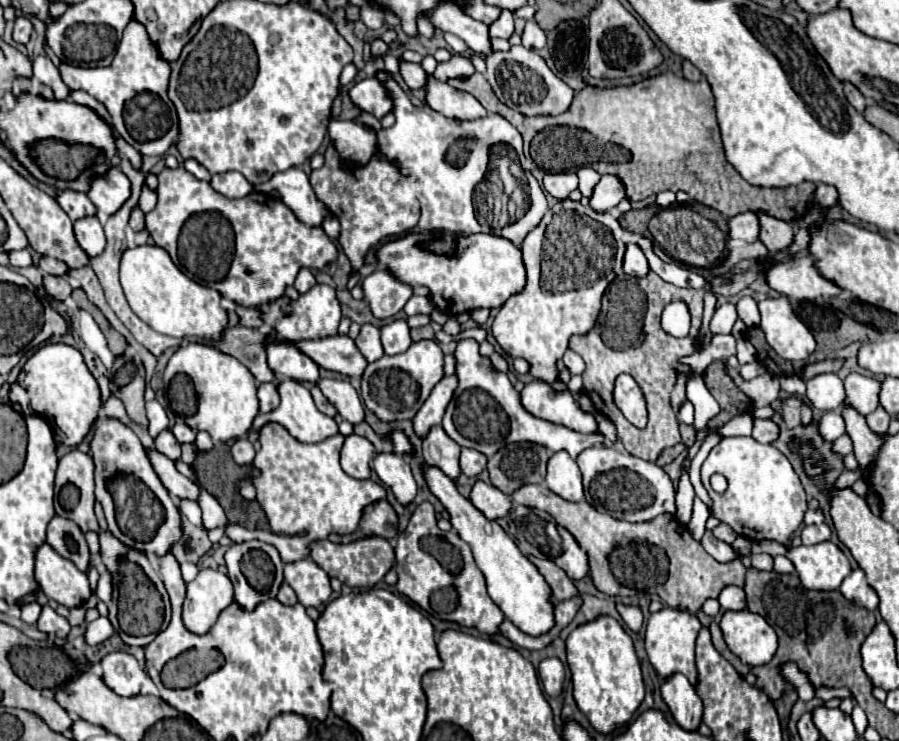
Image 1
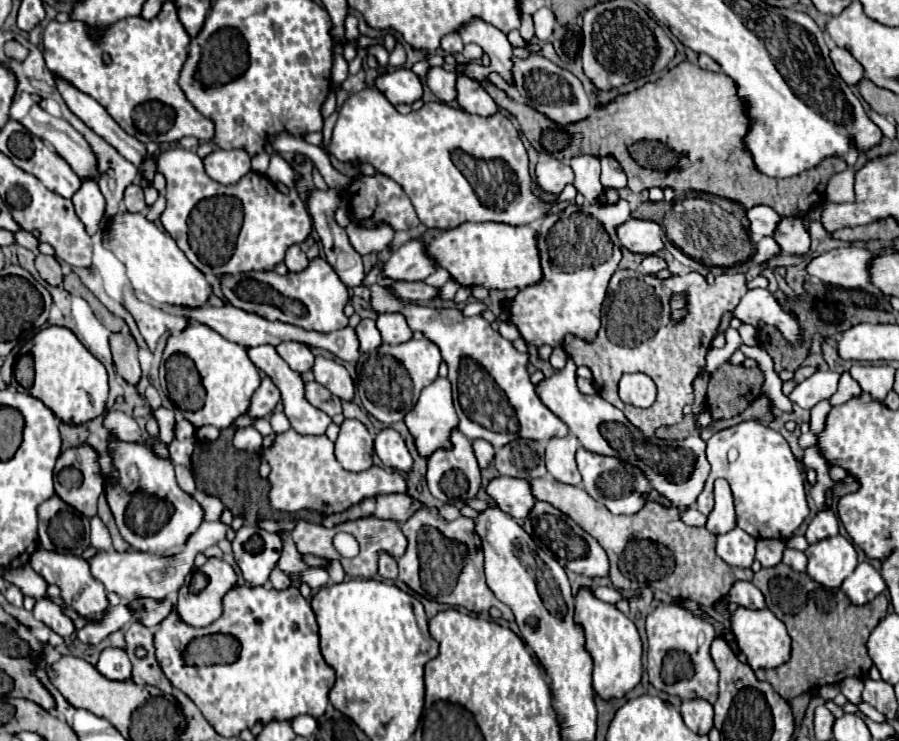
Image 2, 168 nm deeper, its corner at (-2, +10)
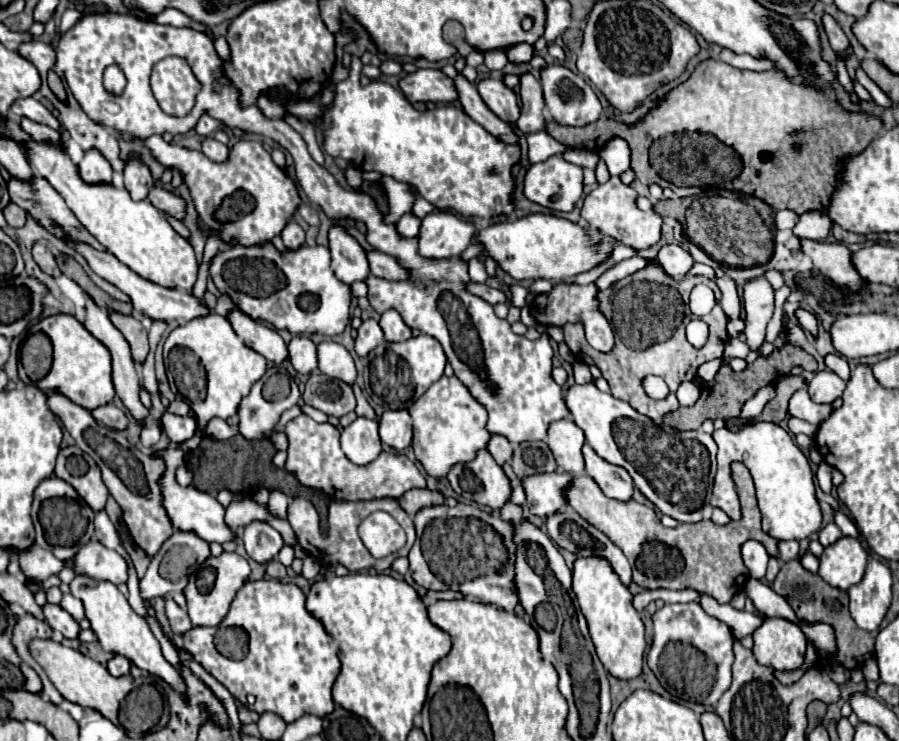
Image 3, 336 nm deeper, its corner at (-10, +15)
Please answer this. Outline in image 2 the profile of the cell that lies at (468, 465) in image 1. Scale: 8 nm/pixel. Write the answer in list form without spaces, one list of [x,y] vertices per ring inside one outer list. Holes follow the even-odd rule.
[[[476,439],[474,441],[474,453],[476,453],[478,465],[482,469],[486,469],[492,463],[492,459],[494,459],[494,447],[488,441],[484,441],[484,439]]]

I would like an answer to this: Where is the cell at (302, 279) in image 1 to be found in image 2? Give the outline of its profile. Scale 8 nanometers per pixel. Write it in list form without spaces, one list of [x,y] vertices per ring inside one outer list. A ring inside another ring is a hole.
[[[290,245],[284,257],[284,263],[288,267],[288,271],[300,271],[308,267],[308,257],[306,253],[300,249],[300,245]]]

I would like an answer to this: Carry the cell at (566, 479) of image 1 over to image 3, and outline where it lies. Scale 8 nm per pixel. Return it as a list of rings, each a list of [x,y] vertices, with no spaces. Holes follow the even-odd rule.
[[[558,420],[550,424],[548,446],[558,466],[572,476],[584,474],[582,444],[584,444],[584,432],[572,420]]]

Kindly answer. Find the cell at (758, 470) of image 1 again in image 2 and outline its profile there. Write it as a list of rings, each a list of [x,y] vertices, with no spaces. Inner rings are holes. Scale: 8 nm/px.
[[[742,421],[740,425],[714,433],[708,439],[706,457],[712,469],[704,485],[704,491],[696,501],[696,507],[700,513],[710,515],[714,507],[712,483],[714,479],[724,477],[732,487],[736,525],[744,529],[748,535],[752,535],[754,539],[786,541],[808,517],[810,509],[808,509],[806,491],[804,491],[804,477],[790,451],[790,445],[778,431],[766,425],[760,425],[758,421]]]

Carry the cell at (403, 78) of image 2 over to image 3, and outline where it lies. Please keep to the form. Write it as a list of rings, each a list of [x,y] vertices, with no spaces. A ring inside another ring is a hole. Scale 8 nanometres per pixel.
[[[416,70],[400,80],[400,90],[410,102],[452,102],[456,100],[456,90],[452,78],[444,76],[440,70]]]

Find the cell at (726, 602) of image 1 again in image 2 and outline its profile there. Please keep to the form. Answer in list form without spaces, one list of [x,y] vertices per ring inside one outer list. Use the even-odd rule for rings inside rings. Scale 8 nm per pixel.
[[[738,581],[730,589],[726,599],[740,605],[740,607],[746,607],[746,609],[764,609],[766,607],[764,595],[760,593],[760,589],[754,587],[752,583],[748,583],[748,581]]]

